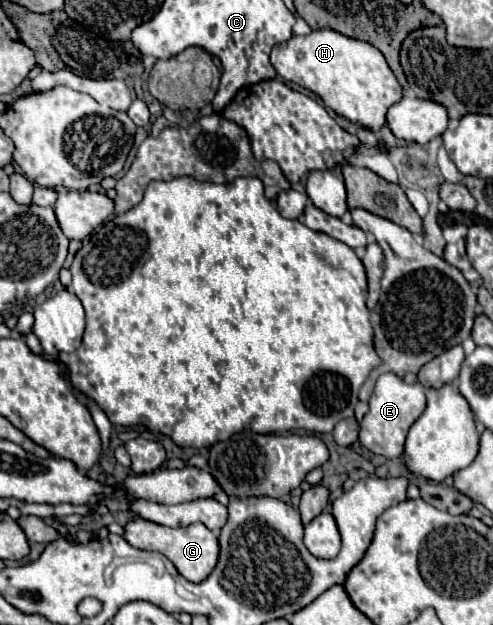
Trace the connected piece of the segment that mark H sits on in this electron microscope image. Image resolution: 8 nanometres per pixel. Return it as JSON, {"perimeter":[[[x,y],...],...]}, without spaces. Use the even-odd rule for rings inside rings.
{"perimeter":[[[319,29],[305,37],[291,37],[275,45],[271,51],[271,65],[285,81],[313,91],[337,115],[371,131],[379,131],[385,125],[387,109],[403,97],[403,89],[381,51],[365,41],[329,29]]]}

